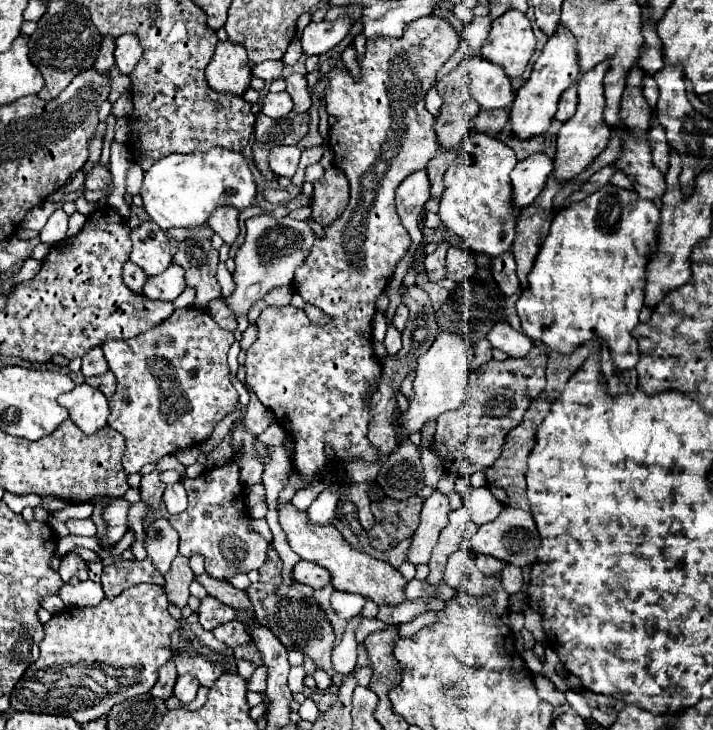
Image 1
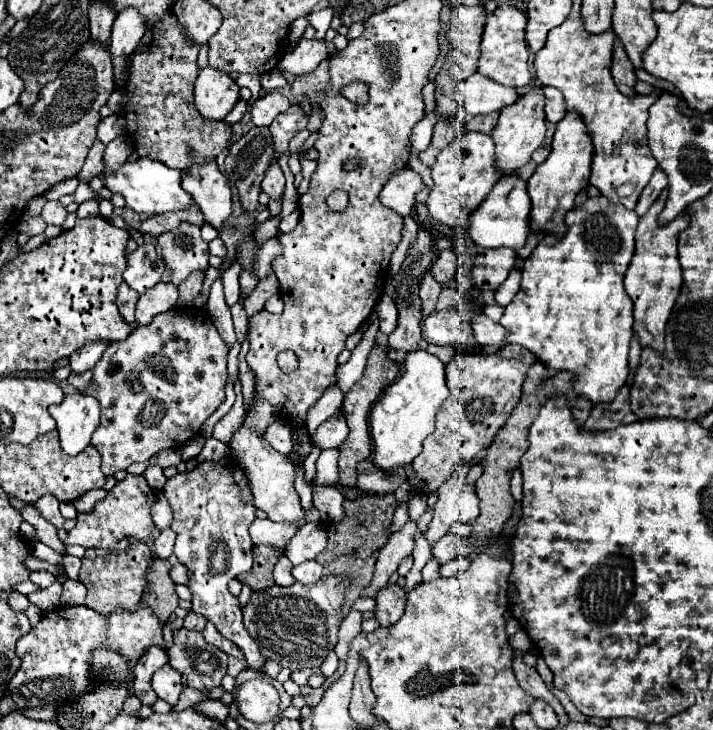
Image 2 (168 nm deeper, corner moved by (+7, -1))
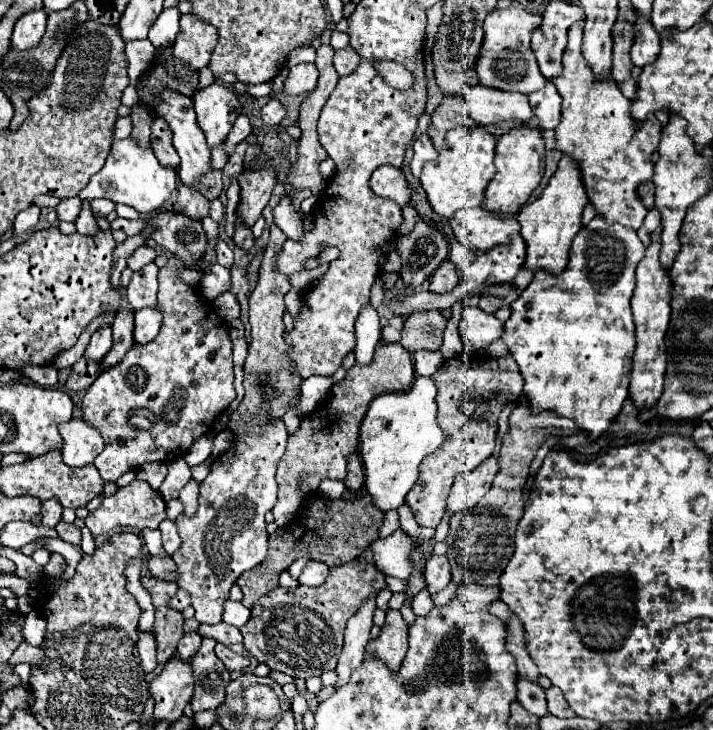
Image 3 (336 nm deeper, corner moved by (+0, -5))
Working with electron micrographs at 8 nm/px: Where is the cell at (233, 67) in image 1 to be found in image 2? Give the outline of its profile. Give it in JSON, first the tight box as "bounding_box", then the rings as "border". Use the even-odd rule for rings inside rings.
{"bounding_box":[194,67,240,121],"border":[[[204,67],[194,83],[194,105],[204,119],[220,121],[240,99],[238,89],[240,87],[236,85],[236,81],[226,73]]]}

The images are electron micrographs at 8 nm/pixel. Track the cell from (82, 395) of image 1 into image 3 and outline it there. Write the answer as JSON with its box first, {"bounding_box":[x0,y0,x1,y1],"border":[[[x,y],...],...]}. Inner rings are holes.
{"bounding_box":[59,417,103,467],"border":[[[73,417],[71,421],[59,425],[63,437],[63,461],[71,467],[85,467],[103,451],[103,437],[87,421]]]}

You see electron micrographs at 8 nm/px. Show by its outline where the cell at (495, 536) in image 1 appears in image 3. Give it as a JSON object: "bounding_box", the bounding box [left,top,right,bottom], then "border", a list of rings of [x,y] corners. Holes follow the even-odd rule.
{"bounding_box":[425,555,451,595],"border":[[[447,555],[431,557],[431,561],[427,563],[425,581],[429,585],[431,595],[435,595],[437,591],[441,591],[443,587],[449,585],[449,581],[451,581],[451,565],[449,565],[449,557]]]}

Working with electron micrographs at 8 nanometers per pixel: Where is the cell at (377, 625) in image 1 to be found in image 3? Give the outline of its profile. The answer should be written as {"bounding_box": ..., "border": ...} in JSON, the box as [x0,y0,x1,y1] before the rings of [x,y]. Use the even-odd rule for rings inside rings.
{"bounding_box":[335,593,377,687],"border":[[[377,593],[371,595],[367,601],[363,601],[359,611],[347,623],[345,647],[341,651],[341,657],[339,657],[339,663],[337,663],[337,669],[335,669],[337,675],[339,675],[339,681],[337,681],[335,687],[345,685],[349,681],[349,677],[351,677],[351,671],[355,667],[359,667],[361,661],[363,661],[365,645],[371,639],[369,629],[373,627],[373,613],[377,609],[375,597],[377,597]]]}

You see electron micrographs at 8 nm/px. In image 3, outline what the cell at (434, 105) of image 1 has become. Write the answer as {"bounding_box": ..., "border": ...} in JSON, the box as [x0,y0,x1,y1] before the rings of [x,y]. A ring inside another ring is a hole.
{"bounding_box":[411,135,439,177],"border":[[[421,135],[415,143],[413,143],[413,151],[415,151],[415,157],[413,157],[413,163],[411,163],[411,171],[415,177],[421,177],[421,169],[427,161],[433,161],[439,153],[437,149],[431,145],[431,137]]]}

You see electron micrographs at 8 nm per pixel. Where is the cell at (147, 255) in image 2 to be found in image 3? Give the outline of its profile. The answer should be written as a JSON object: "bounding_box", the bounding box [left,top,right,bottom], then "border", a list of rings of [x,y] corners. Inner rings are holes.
{"bounding_box":[127,261,159,311],"border":[[[153,261],[133,273],[131,283],[127,287],[127,299],[135,311],[157,303],[157,273],[159,267]]]}

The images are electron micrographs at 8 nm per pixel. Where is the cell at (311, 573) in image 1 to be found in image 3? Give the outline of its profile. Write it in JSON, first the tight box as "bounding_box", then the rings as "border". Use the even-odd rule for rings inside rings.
{"bounding_box":[299,561,329,587],"border":[[[311,561],[299,575],[299,583],[307,585],[307,587],[319,587],[327,579],[327,573],[329,573],[327,565],[323,565],[319,561]]]}

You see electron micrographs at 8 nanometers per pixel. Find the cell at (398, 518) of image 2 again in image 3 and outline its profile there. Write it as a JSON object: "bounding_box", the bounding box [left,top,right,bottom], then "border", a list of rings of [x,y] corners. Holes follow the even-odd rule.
{"bounding_box":[373,529,413,579],"border":[[[397,529],[389,537],[377,539],[373,545],[375,567],[389,577],[409,579],[413,573],[413,541],[407,531]]]}

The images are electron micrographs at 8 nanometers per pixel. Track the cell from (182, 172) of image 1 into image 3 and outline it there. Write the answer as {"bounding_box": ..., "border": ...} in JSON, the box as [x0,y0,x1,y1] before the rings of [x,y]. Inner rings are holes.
{"bounding_box":[79,139,177,215],"border":[[[131,139],[113,141],[111,153],[99,173],[95,173],[89,185],[79,193],[81,200],[105,197],[113,203],[125,203],[139,211],[141,215],[149,215],[163,207],[163,203],[177,189],[177,173],[171,167],[161,167],[153,151],[137,147]]]}

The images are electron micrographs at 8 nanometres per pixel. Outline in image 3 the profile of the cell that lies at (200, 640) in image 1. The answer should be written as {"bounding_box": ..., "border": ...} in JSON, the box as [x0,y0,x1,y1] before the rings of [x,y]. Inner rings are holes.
{"bounding_box":[189,637,231,713],"border":[[[203,637],[201,649],[189,659],[189,667],[195,677],[195,695],[191,699],[193,713],[219,707],[223,703],[225,689],[231,681],[231,673],[213,651],[215,645],[215,639]]]}

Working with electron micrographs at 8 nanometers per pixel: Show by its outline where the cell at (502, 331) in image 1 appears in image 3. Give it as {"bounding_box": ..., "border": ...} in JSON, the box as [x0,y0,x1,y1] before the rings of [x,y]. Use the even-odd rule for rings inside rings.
{"bounding_box":[459,305,503,349],"border":[[[465,305],[459,323],[459,335],[463,343],[477,349],[485,349],[503,335],[503,323],[495,315],[485,313],[479,307]]]}

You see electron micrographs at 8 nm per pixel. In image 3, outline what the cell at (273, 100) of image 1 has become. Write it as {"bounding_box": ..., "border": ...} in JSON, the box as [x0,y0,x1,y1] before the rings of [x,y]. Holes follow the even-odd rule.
{"bounding_box":[261,99,285,127],"border":[[[269,99],[269,103],[261,109],[261,119],[265,125],[275,127],[281,123],[283,117],[285,117],[285,107],[277,99]]]}

